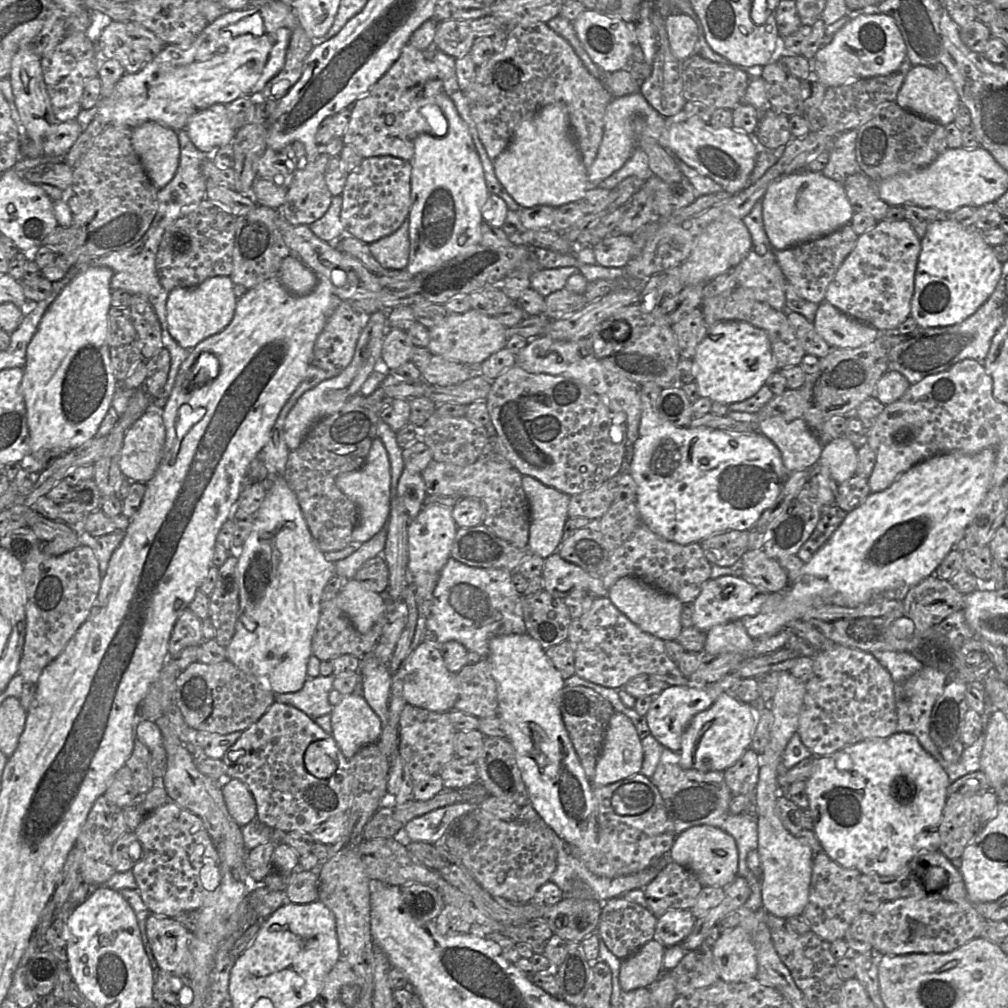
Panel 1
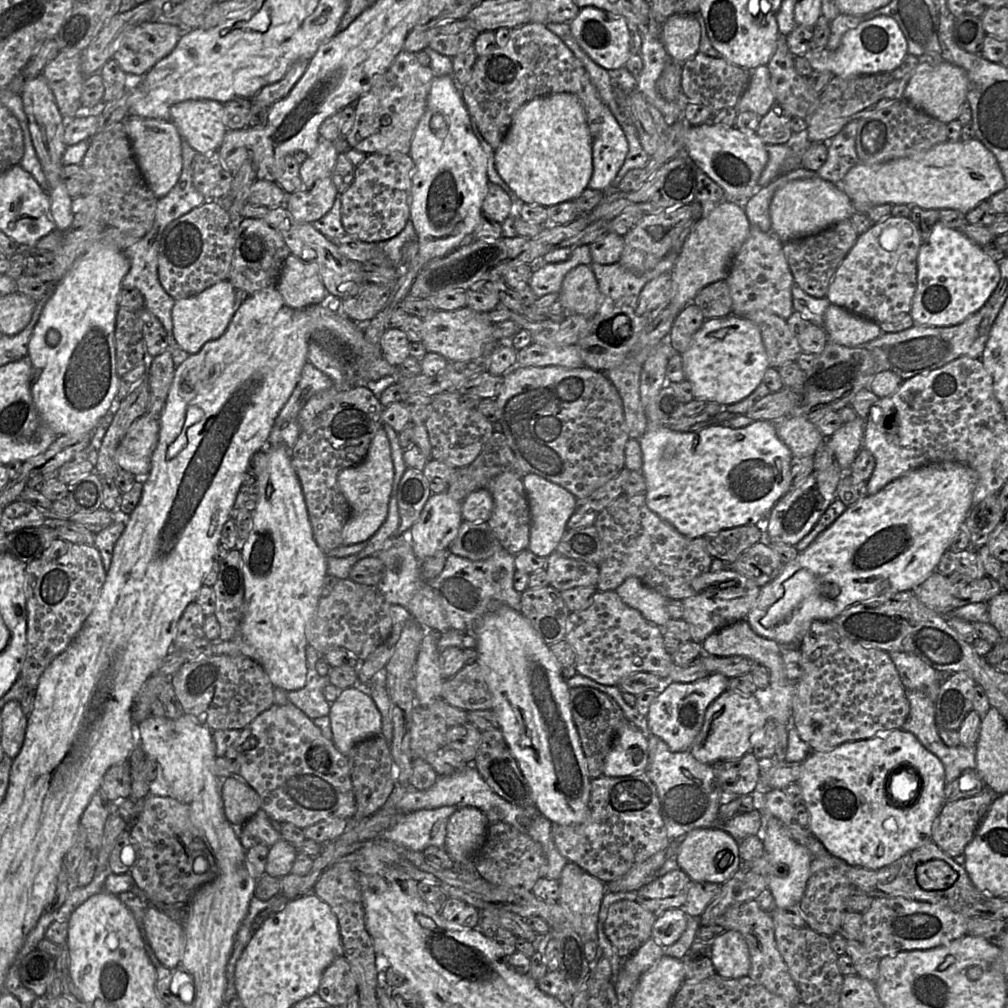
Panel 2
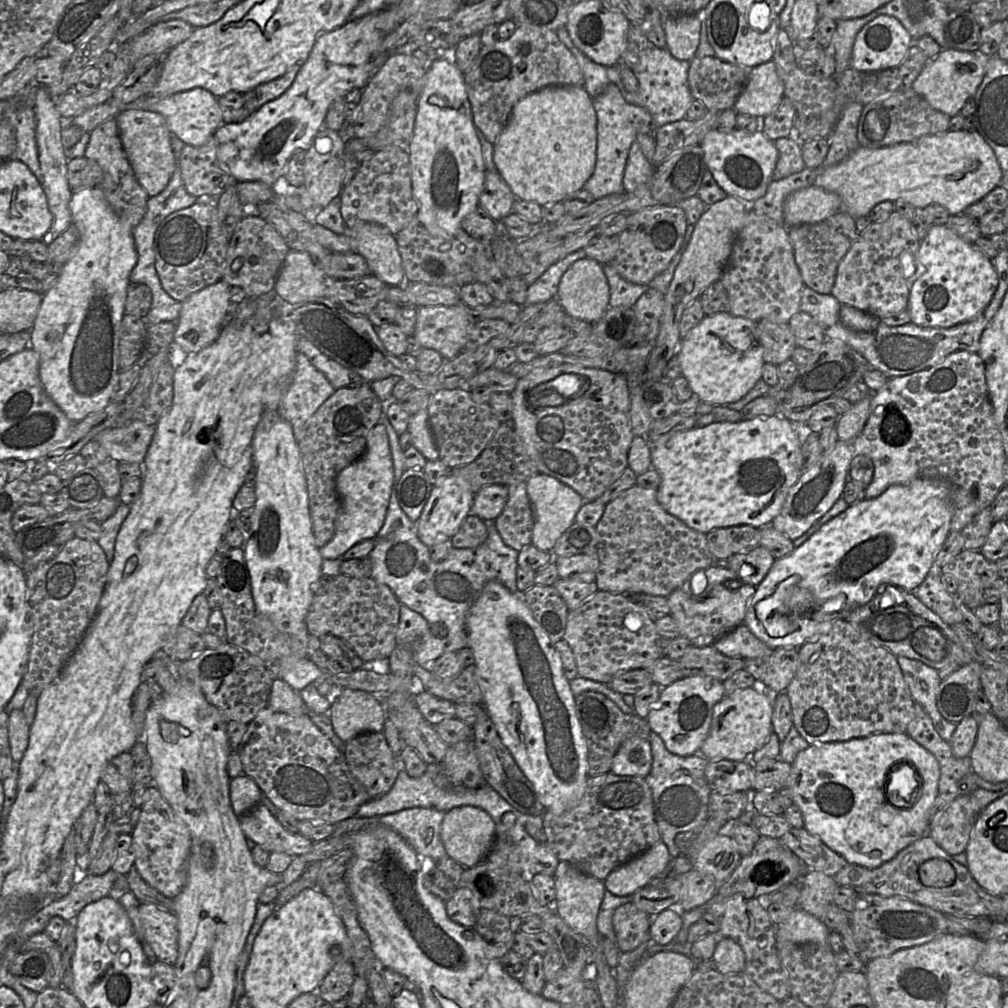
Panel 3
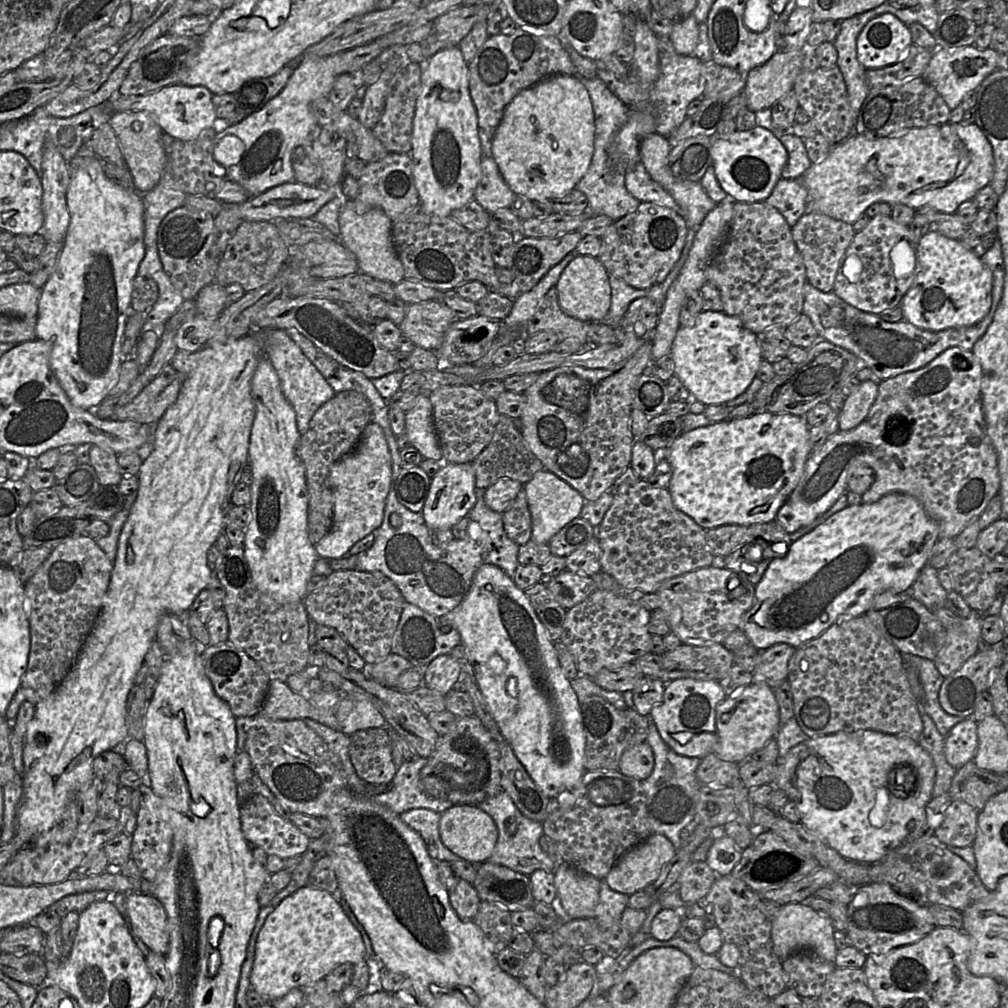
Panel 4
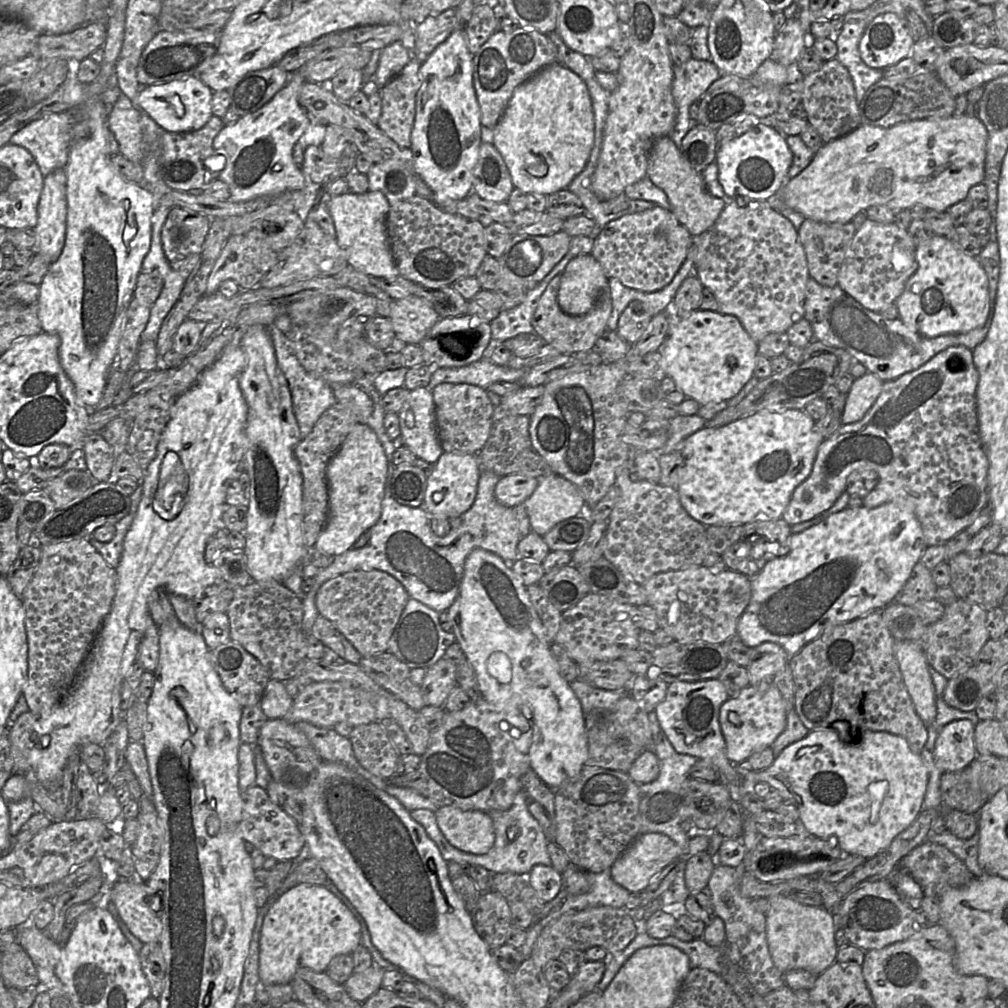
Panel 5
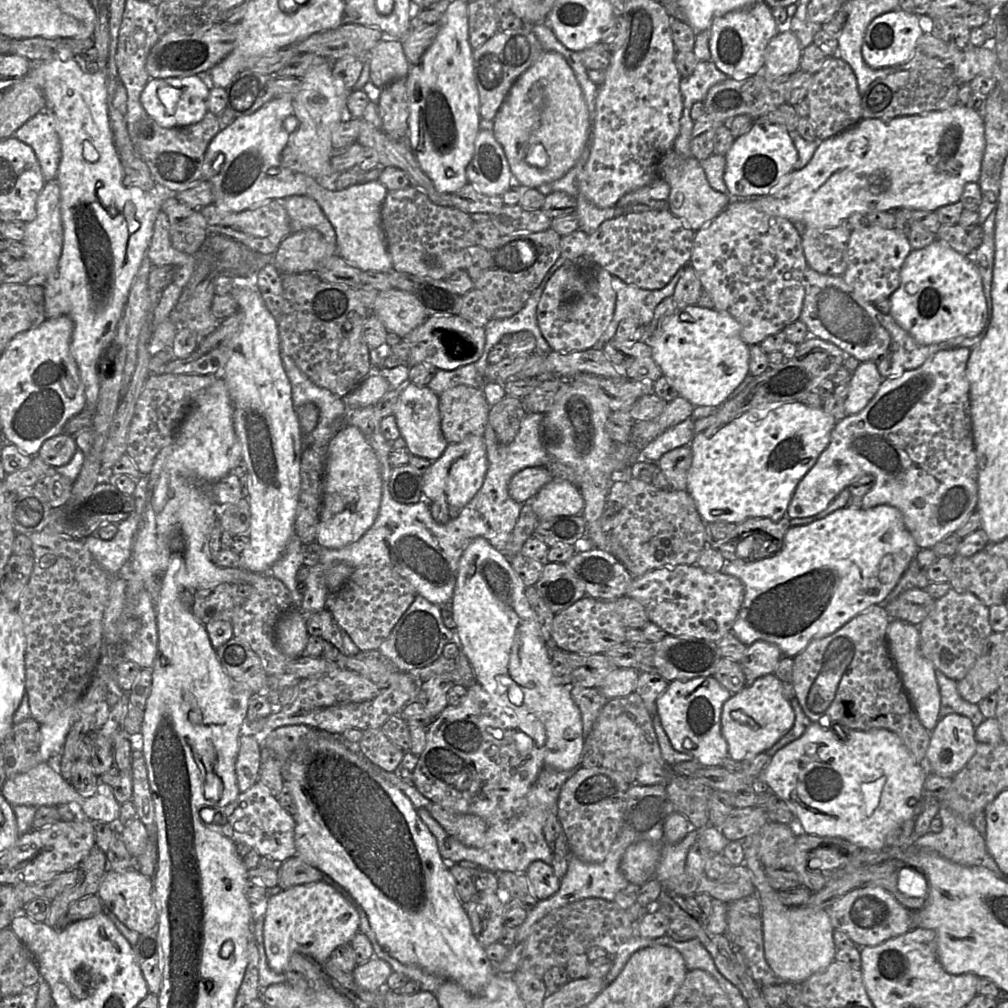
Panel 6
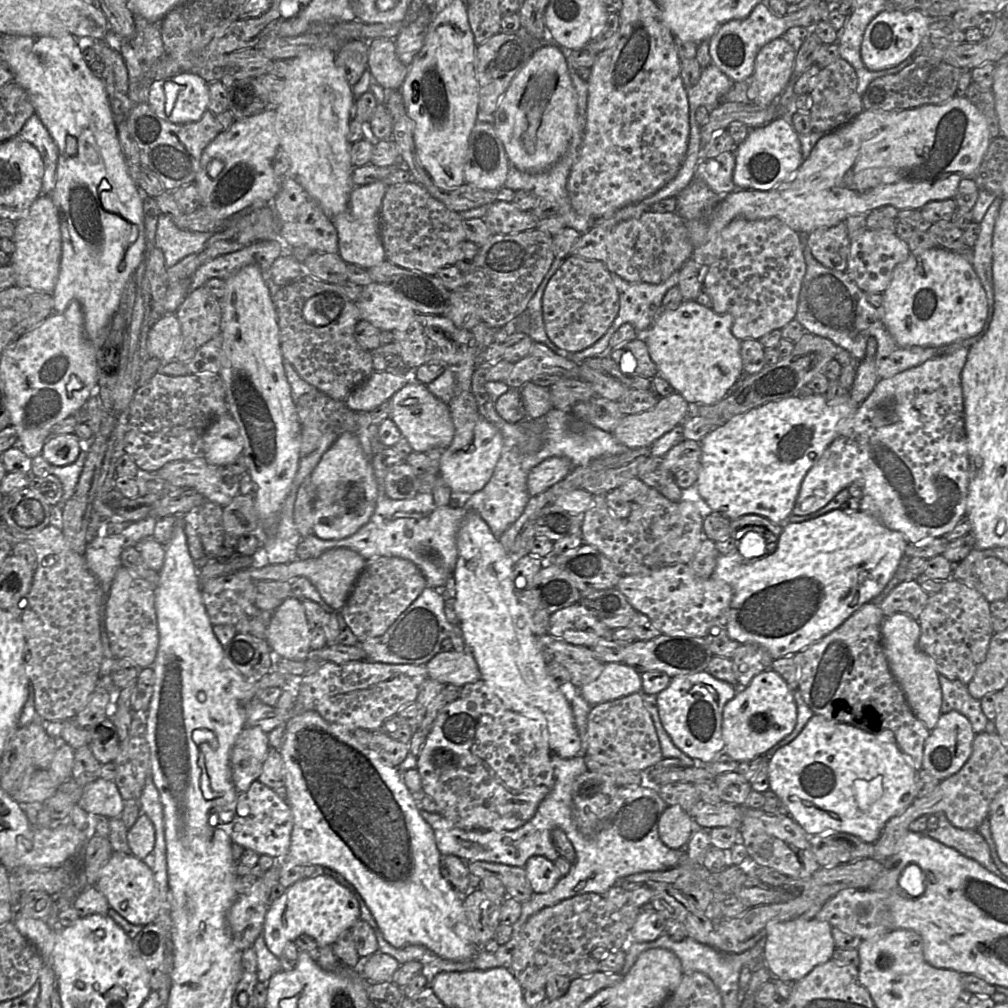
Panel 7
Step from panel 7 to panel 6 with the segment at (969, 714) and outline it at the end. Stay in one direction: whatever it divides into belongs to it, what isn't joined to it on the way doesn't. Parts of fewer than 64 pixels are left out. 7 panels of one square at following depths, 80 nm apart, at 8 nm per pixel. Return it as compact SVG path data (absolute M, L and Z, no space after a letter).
M935 669L935 676L941 696L938 721L949 714L959 714L969 718L976 728L986 719L978 704L970 703L961 697L957 689L957 681L948 678L937 669Z

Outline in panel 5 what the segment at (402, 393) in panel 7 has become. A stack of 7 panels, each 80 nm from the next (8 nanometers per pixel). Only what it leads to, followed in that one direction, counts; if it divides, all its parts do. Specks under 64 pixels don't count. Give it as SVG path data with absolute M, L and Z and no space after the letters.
M428 387L411 390L398 417L405 445L418 458L435 464L444 451L437 432L432 390Z

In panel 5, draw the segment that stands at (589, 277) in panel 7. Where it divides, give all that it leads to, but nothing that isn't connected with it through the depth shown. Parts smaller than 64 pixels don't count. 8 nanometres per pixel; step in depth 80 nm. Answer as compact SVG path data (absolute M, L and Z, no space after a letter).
M561 273L550 281L540 297L533 317L533 328L545 343L555 347L561 354L587 353L594 350L597 339L608 328L608 319L612 311L610 289L607 287L601 292L594 307L588 313L580 316L571 316L565 313L558 304L560 282Z

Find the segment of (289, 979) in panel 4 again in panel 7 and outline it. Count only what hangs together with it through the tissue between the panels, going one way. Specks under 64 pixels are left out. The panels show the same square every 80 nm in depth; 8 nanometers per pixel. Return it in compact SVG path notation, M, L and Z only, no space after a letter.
M318 875L297 881L270 904L263 937L269 951L279 958L286 944L303 934L313 938L320 946L332 946L358 919L360 908L355 895L331 876Z

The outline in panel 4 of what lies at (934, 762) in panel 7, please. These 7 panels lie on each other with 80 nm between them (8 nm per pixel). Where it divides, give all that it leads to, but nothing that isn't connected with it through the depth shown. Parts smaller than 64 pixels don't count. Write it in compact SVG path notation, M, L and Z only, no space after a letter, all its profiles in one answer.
M966 718L945 736L944 753L951 766L958 769L974 759L978 746L977 724Z

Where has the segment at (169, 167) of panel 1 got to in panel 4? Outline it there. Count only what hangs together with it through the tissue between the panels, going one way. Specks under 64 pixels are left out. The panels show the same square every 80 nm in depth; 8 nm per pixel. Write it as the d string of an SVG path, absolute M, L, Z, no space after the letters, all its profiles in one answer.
M116 112L109 121L119 141L126 165L133 177L138 193L152 190L161 178L167 160L161 141L162 129L152 115L147 112Z

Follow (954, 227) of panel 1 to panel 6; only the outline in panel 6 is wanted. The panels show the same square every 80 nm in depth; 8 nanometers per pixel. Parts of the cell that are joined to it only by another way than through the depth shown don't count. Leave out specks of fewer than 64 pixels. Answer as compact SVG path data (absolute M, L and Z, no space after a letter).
M937 238L925 248L912 249L900 271L900 285L889 300L889 314L921 344L970 338L987 329L987 301L977 266Z

